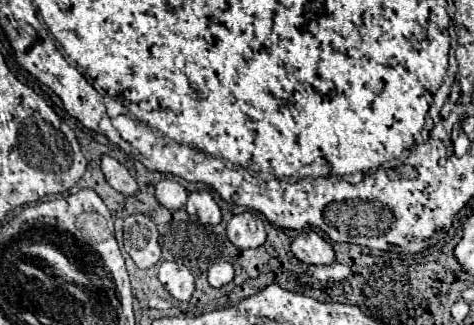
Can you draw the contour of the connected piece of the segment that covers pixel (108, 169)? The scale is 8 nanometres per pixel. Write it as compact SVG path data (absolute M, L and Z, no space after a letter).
M111 156L101 158L101 172L105 174L105 180L111 188L115 188L121 194L135 194L137 192L137 182L135 178L127 172L123 164L119 164Z

